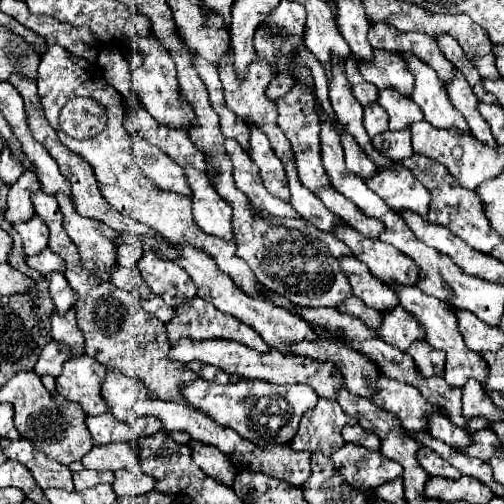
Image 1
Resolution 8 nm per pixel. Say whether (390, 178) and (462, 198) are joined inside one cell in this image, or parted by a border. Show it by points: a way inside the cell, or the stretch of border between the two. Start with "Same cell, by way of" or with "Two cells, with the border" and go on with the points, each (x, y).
Two cells, with the border (402, 162), (402, 164), (404, 166), (407, 166), (409, 168), (409, 171), (411, 171), (411, 173), (428, 189), (428, 194), (430, 194), (428, 219)

